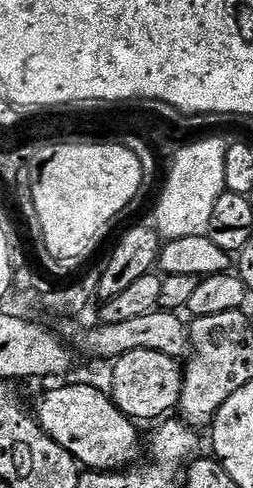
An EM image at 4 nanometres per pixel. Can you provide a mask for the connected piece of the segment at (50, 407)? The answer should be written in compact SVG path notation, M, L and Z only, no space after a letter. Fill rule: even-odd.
M59 386L40 396L39 403L33 406L33 414L39 427L50 438L57 440L65 452L72 454L80 467L88 471L126 470L140 461L140 427L117 409L106 389L98 390L95 386Z

